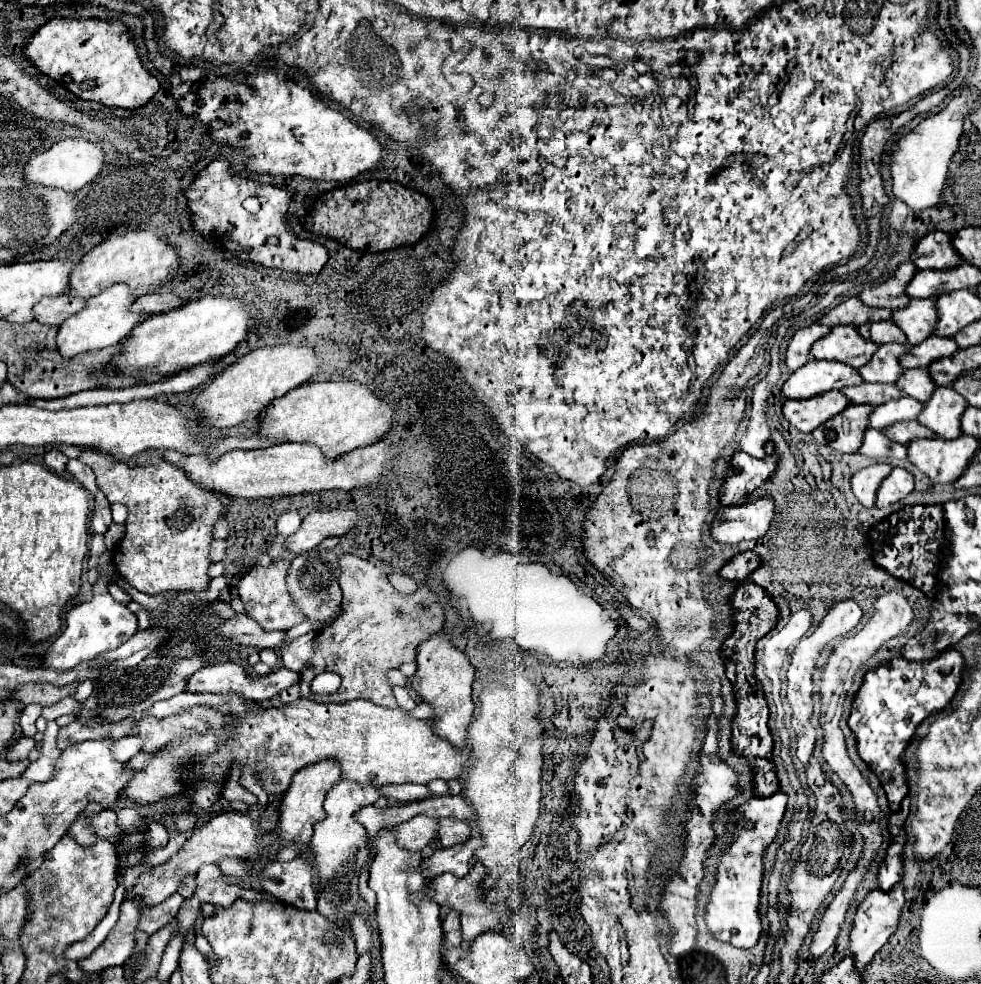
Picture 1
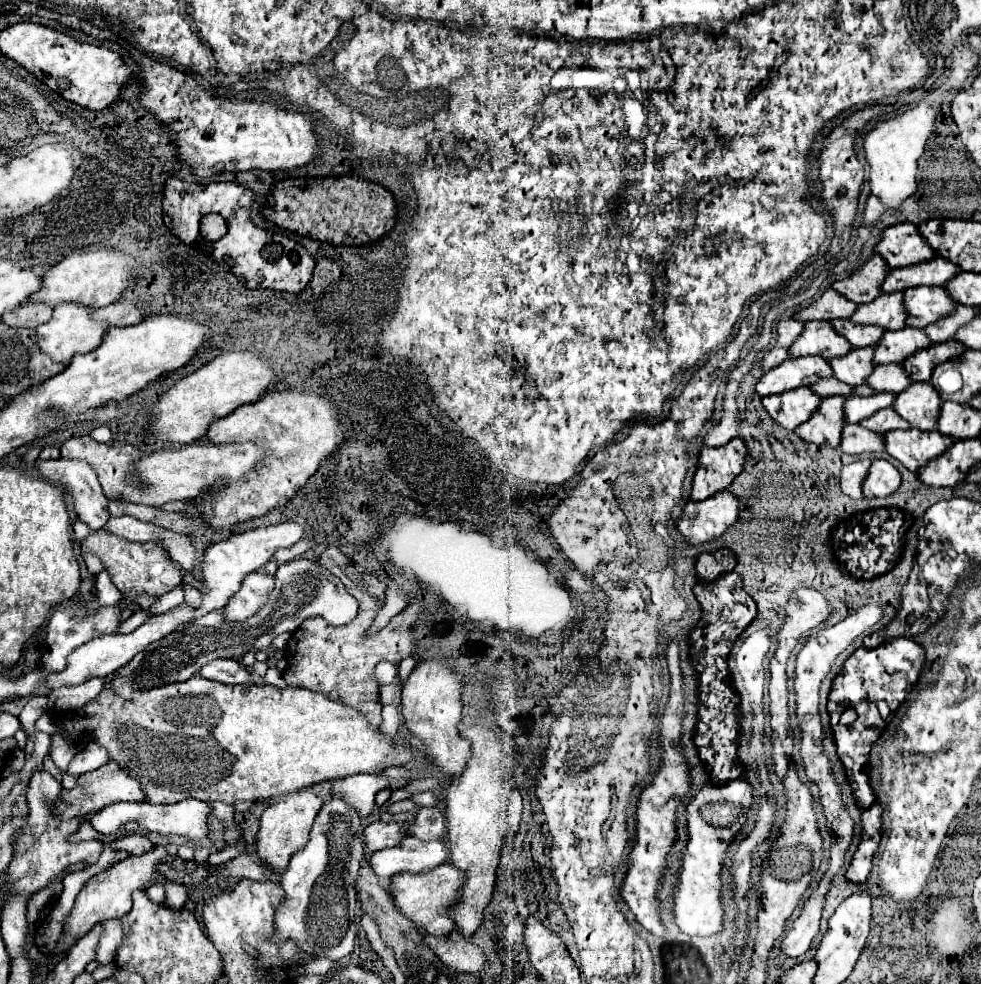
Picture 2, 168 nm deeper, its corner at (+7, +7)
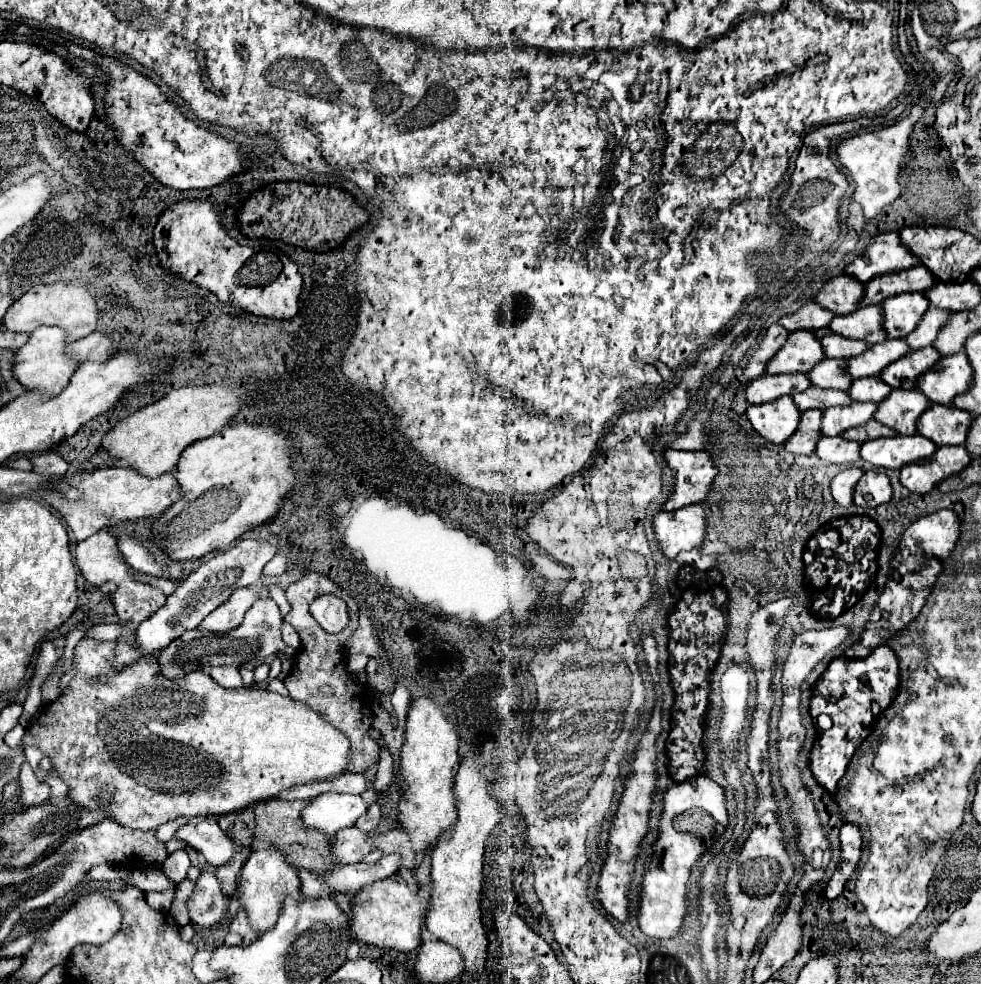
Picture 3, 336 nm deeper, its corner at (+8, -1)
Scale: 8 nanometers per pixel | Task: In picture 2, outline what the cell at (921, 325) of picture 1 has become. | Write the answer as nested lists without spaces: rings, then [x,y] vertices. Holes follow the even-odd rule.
[[[882,292],[874,302],[858,306],[856,312],[850,316],[850,322],[880,326],[884,330],[902,330],[906,326],[902,310],[902,292]]]

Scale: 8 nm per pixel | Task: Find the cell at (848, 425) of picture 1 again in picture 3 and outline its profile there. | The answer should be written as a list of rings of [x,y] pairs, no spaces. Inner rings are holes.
[[[805,410],[801,414],[799,428],[795,434],[785,442],[785,448],[795,454],[815,454],[817,438],[821,438],[821,414],[823,410]]]

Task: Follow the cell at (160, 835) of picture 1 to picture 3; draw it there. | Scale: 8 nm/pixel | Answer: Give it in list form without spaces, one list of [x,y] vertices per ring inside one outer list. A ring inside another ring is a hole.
[[[184,817],[176,818],[167,823],[164,823],[156,828],[156,836],[159,840],[164,843],[172,839],[175,832],[186,824],[186,819]]]

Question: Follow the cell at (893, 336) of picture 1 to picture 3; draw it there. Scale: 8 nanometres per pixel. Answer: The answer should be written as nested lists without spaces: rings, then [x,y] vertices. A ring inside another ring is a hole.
[[[821,328],[815,332],[815,336],[821,340],[823,348],[825,348],[825,356],[857,356],[863,354],[869,344],[867,342],[857,342],[857,340],[849,340],[849,338],[841,338],[837,334],[833,334],[829,328]]]

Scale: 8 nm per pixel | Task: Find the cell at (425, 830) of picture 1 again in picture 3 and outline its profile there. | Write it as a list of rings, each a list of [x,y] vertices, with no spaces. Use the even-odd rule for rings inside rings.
[[[345,828],[335,834],[335,860],[341,864],[357,864],[367,856],[373,846],[371,834],[359,830],[359,828]]]

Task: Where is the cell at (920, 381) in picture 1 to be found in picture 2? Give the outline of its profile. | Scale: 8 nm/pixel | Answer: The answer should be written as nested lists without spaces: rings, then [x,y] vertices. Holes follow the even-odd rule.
[[[894,364],[894,366],[874,366],[872,374],[866,378],[866,384],[874,392],[898,394],[900,390],[904,390],[904,386],[910,384],[910,378],[906,378],[906,372],[900,368],[900,364]]]

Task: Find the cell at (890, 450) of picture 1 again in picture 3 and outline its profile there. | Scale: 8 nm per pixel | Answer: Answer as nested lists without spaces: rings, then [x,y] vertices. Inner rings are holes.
[[[843,436],[837,438],[821,438],[817,442],[817,456],[829,464],[855,464],[861,460],[859,456],[861,444],[847,440]]]

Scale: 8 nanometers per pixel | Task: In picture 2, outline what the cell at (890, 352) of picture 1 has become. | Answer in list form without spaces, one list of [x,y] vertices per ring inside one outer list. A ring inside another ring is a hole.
[[[866,346],[866,348],[852,348],[850,354],[842,356],[842,358],[832,358],[828,360],[834,378],[838,378],[840,382],[846,382],[850,386],[858,386],[864,382],[864,378],[870,374],[870,370],[874,368],[874,362],[870,362],[870,358],[874,358],[874,348]]]

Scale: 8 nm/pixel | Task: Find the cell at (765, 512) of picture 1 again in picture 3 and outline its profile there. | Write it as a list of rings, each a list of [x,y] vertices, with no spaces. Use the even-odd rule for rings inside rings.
[[[691,504],[675,512],[659,512],[653,518],[659,548],[667,558],[677,558],[681,550],[699,548],[707,530],[707,516],[701,504]]]

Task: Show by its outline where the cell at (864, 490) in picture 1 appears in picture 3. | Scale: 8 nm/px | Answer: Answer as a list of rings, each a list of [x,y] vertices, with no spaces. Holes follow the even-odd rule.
[[[847,468],[831,480],[831,494],[837,504],[853,506],[853,490],[861,480],[861,476],[863,476],[861,468]]]

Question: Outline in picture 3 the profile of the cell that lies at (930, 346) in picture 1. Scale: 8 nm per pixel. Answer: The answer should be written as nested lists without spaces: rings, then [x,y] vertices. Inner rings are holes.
[[[887,340],[881,344],[873,344],[871,348],[865,350],[865,354],[855,356],[847,362],[847,370],[853,378],[863,378],[863,376],[879,376],[881,370],[885,370],[889,364],[895,360],[903,358],[909,354],[911,348],[905,340]]]

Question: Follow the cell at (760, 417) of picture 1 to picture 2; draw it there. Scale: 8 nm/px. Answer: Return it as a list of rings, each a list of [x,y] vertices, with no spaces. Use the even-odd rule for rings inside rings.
[[[738,366],[732,372],[728,386],[726,386],[726,394],[724,394],[724,408],[722,408],[722,416],[720,420],[714,424],[714,428],[710,432],[706,432],[706,436],[702,438],[704,446],[720,446],[730,442],[736,436],[738,430],[738,414],[736,414],[736,400],[734,400],[734,392],[738,388],[738,382],[742,378],[742,374],[746,372],[744,366]]]

